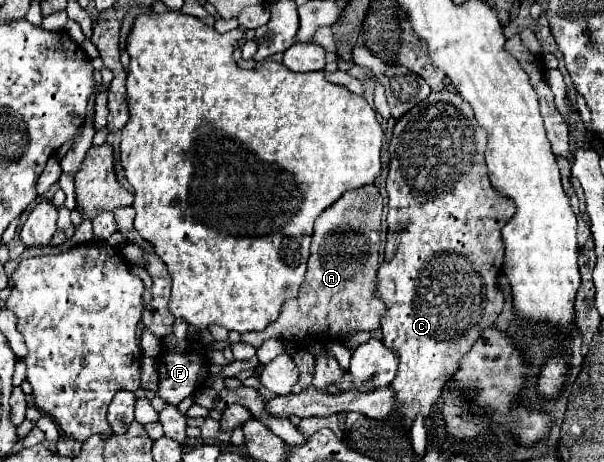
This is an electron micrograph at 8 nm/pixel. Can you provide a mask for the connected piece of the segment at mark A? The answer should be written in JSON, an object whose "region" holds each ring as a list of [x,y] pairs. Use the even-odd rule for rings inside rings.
{"region":[[[363,186],[359,190],[345,192],[331,208],[323,210],[315,220],[315,232],[311,242],[311,256],[307,264],[305,280],[299,288],[299,296],[283,304],[279,320],[267,326],[263,332],[245,332],[241,342],[259,348],[267,338],[289,338],[291,342],[303,344],[311,336],[349,336],[351,332],[367,332],[379,328],[379,320],[385,314],[385,304],[373,296],[377,268],[379,268],[379,232],[381,232],[381,210],[383,198],[375,186]]]}

